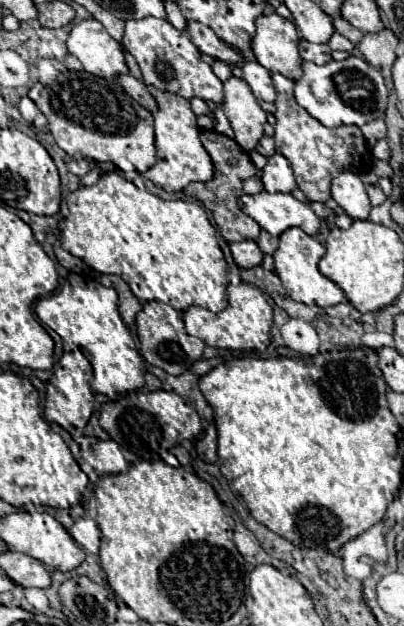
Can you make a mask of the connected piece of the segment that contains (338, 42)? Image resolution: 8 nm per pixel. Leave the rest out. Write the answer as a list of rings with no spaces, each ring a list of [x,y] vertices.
[[[337,31],[331,35],[331,39],[329,39],[327,45],[329,45],[331,49],[343,49],[343,51],[353,51],[353,47],[355,47],[347,37],[343,37],[343,35],[337,33]]]

